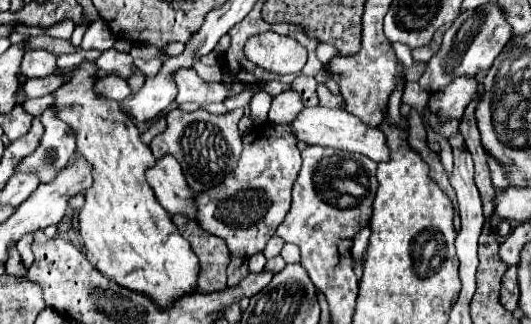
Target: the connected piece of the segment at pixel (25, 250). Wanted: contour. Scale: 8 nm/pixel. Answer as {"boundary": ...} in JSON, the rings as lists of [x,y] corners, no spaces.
{"boundary":[[[27,234],[22,237],[19,242],[16,244],[16,248],[21,255],[23,264],[29,268],[33,263],[34,256],[31,250],[31,245],[33,242],[33,235]]]}

